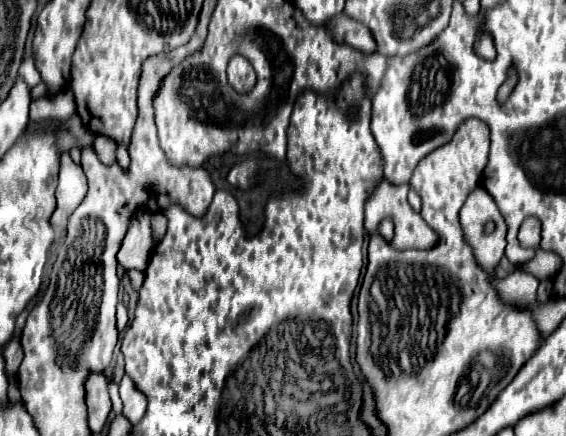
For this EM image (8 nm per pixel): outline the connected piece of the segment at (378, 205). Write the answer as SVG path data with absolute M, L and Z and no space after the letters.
M379 184L379 188L375 188L371 200L367 200L367 208L365 208L365 230L367 234L375 234L375 230L379 228L379 224L385 218L391 218L395 224L395 236L389 242L389 246L393 250L409 250L409 248L417 248L417 250L427 250L432 248L438 241L437 234L427 226L427 222L421 218L419 212L415 212L411 208L411 204L407 202L407 192L409 186L395 186L395 184Z

